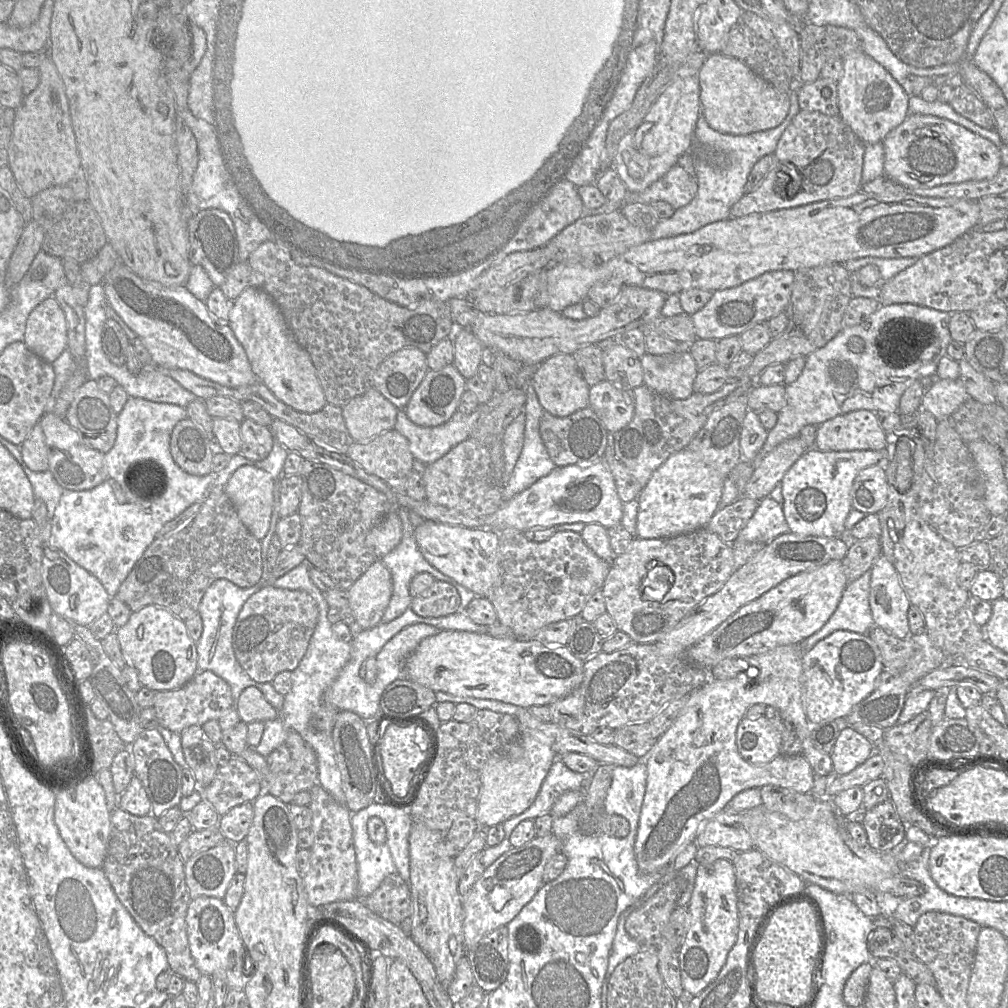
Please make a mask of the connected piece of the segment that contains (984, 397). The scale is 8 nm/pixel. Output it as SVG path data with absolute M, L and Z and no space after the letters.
M964 358L958 361L960 367L959 380L963 384L968 397L984 404L997 403L995 382L975 370Z

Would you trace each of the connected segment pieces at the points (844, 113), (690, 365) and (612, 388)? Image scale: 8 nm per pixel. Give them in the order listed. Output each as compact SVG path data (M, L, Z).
M853 51L842 61L844 73L837 82L839 116L865 144L882 142L908 116L910 96L883 66L863 51Z
M688 350L661 355L646 352L640 361L643 385L658 394L686 399L694 393L693 383L699 370Z
M603 380L589 387L589 407L600 418L606 430L615 433L624 428L633 417L633 390L622 389Z

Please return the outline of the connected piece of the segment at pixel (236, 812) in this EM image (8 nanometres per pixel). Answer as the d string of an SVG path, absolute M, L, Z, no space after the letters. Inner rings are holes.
M244 802L222 815L217 827L225 840L238 843L246 838L253 818L253 802Z

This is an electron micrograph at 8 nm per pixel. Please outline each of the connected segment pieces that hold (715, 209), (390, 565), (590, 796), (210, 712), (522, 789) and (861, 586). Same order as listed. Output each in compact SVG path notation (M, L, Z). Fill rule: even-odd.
M793 77L788 114L780 125L771 129L745 135L723 134L713 130L700 113L693 133L694 144L691 151L683 153L665 175L643 191L628 191L625 202L651 204L661 200L675 209L671 217L660 219L652 228L650 240L692 233L712 222L731 218L731 207L744 195L748 175L755 163L763 156L774 153L782 133L800 111L797 91L801 85L799 78ZM716 151L726 155L726 167L712 167L706 161L707 154L716 154Z
M396 508L399 512L402 527L403 527L403 536L400 543L394 548L391 552L383 556L380 560L385 564L385 566L389 569L391 576L392 576L392 595L390 602L385 609L384 615L380 621L380 623L387 623L395 618L399 617L401 614L405 612L411 605L413 597L410 594L410 582L411 580L421 572L427 572L431 574L435 580L437 581L444 581L451 585L453 585L460 596L460 609L466 609L468 604L476 597L475 594L465 588L463 585L459 584L453 578L444 575L435 567L433 567L422 555L417 545L415 536L414 536L414 525L410 521L411 514L415 514L410 512L406 508Z
M602 764L593 772L593 778L582 800L574 808L579 831L585 836L607 835L624 838L630 832L628 821L605 810L605 797L612 782L614 765Z
M209 670L197 671L178 689L157 691L153 705L158 724L176 733L181 733L192 725L202 726L209 720L218 720L233 707L235 707L235 701L229 684Z
M520 727L519 738L502 751L493 753L481 770L481 788L476 815L479 829L503 823L527 810L538 795L557 757L549 746L533 738L526 728Z
M871 570L847 584L837 608L826 624L808 638L799 643L802 656L820 640L838 630L846 630L868 635L876 626L869 605Z

